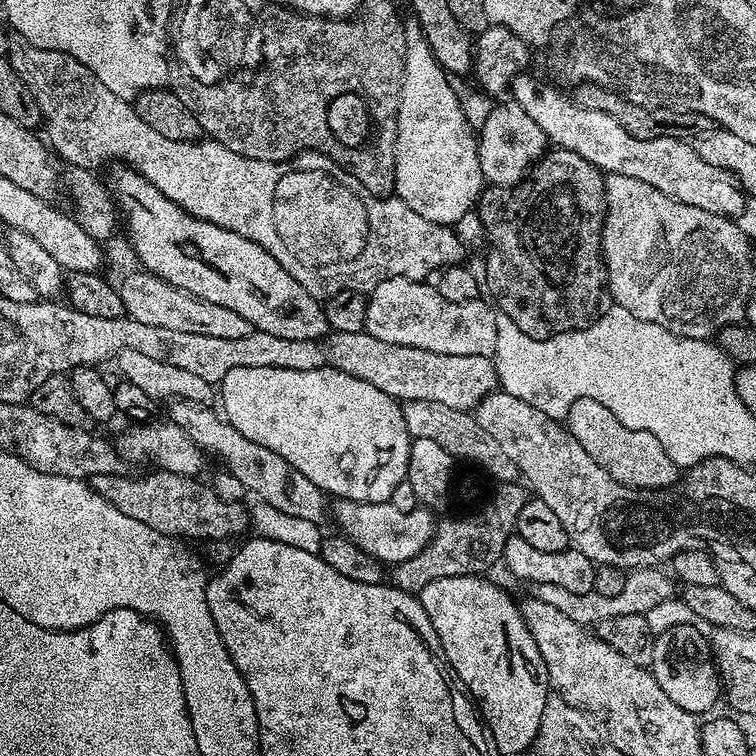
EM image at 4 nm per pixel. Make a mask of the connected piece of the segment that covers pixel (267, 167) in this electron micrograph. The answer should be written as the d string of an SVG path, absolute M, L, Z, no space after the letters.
M15 34L8 37L6 58L14 66L18 78L22 78L34 94L43 127L48 127L46 143L65 165L96 170L99 164L116 160L112 162L134 169L191 216L214 222L214 226L222 226L234 234L242 234L242 238L250 238L250 242L258 242L266 254L274 254L274 262L281 264L314 300L329 300L342 290L367 294L382 281L399 276L424 282L437 270L451 268L465 259L464 244L452 233L455 231L451 227L430 222L422 218L422 214L414 214L414 210L395 195L381 198L370 194L354 174L347 173L338 162L321 152L300 152L288 160L266 162L234 154L234 150L211 138L186 142L165 138L138 118L129 101L106 90L94 73L78 62L78 58L34 46Z

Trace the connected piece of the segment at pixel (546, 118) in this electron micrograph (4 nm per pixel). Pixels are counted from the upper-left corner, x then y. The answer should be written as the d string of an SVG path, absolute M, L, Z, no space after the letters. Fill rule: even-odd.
M531 71L519 72L512 79L511 99L530 114L549 145L579 154L605 174L627 174L629 178L650 182L650 186L678 202L686 202L686 206L698 206L698 210L710 210L710 214L729 218L742 214L746 193L736 176L718 166L710 166L710 162L702 162L691 143L674 138L634 138L634 134L626 134L610 114L586 110L586 106L576 103L571 95L563 96L555 83L547 84L532 75Z

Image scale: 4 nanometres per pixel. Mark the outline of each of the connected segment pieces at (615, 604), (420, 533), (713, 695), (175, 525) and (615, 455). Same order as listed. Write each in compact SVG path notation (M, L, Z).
M659 567L638 568L628 572L626 586L622 589L622 594L598 594L597 592L587 592L586 594L573 594L570 590L565 590L562 586L546 586L545 584L535 585L535 595L542 602L549 603L550 606L558 606L561 614L566 614L566 618L578 622L585 626L595 626L598 622L606 622L606 618L618 618L618 614L652 614L655 608L660 608L672 596L672 584L674 580L667 571Z
M333 499L330 504L330 516L338 527L340 535L345 536L355 546L360 547L368 555L380 561L384 566L391 566L398 562L406 562L406 558L414 558L418 550L422 550L432 541L438 523L437 517L429 509L417 506L414 510L397 510L392 503L382 502L354 502L353 500Z
M676 624L653 639L654 658L650 671L658 686L666 690L666 698L670 698L670 702L693 714L711 713L716 699L721 699L722 696L720 674L716 670L716 661L712 658L709 637L703 636L695 628L697 625L692 624Z
M159 470L148 471L152 472L146 473L145 476L98 474L92 477L90 483L94 491L102 494L102 498L106 498L114 506L118 506L118 510L122 510L122 514L130 514L130 518L138 518L138 522L146 522L146 526L150 526L150 530L158 530L164 536L187 538L189 541L228 540L231 536L238 535L239 532L247 533L249 531L249 509L247 507L244 509L243 503L222 502L222 498L218 498L218 494L214 494L211 483L204 481L203 484L203 479L195 476L183 476Z
M578 398L572 403L566 427L578 446L582 446L582 450L586 450L586 454L590 454L590 458L594 458L594 462L598 462L598 466L610 474L610 478L622 482L622 486L668 488L678 479L676 463L670 454L666 454L666 450L662 450L662 442L658 442L654 434L634 430L618 422L618 418L614 418L614 414L610 414L602 402L594 402L594 398Z

